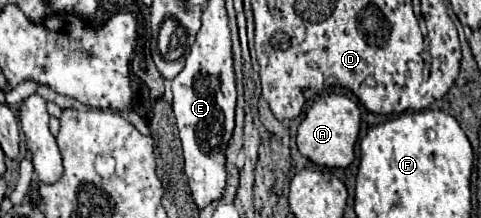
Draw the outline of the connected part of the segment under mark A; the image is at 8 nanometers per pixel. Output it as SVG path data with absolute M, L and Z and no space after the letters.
M342 93L320 95L312 103L312 107L308 109L306 117L298 127L298 149L304 157L308 157L312 163L320 167L348 167L354 161L354 145L358 139L358 131L360 109L350 97Z

